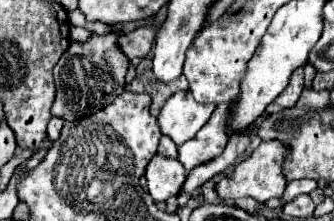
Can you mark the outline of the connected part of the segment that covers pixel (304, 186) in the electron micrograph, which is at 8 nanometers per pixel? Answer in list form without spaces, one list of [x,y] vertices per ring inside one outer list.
[[[292,180],[292,182],[288,182],[282,198],[284,198],[284,202],[290,202],[298,194],[310,194],[316,188],[318,188],[318,182],[316,180]]]

